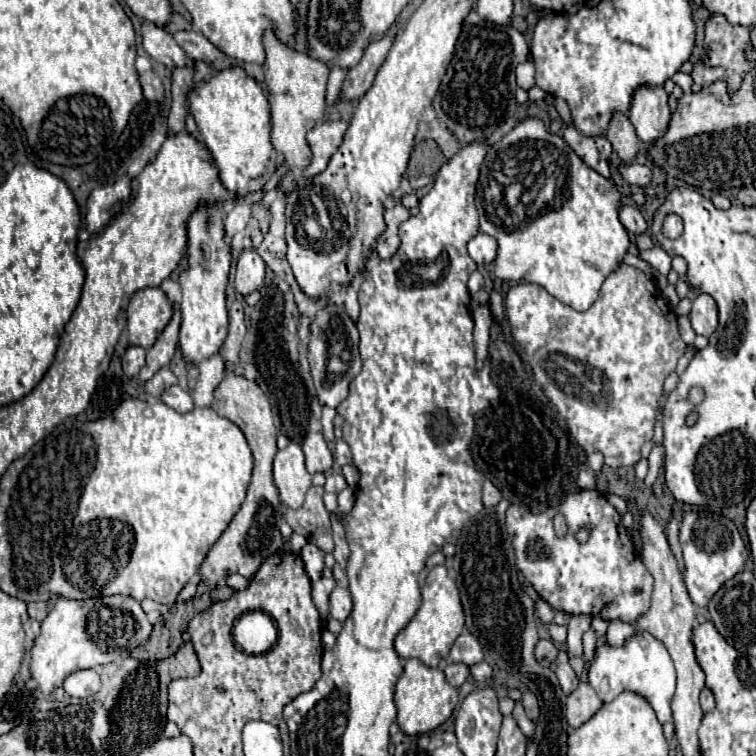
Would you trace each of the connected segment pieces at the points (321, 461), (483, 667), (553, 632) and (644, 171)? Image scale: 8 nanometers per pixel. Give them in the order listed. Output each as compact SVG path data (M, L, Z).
M321 431L311 433L303 441L303 453L305 453L305 467L311 475L325 473L333 465L333 455L331 455Z
M485 661L473 665L473 667L471 667L471 675L473 675L473 679L475 679L477 683L481 683L481 685L489 685L489 683L493 681L493 669L491 669Z
M555 623L549 627L549 637L551 637L551 641L555 643L557 649L561 649L565 645L565 635L567 635L567 627L561 627L561 625L555 625Z
M641 163L621 165L619 171L629 185L637 185L637 187L647 187L653 179L653 171L647 165L641 165Z

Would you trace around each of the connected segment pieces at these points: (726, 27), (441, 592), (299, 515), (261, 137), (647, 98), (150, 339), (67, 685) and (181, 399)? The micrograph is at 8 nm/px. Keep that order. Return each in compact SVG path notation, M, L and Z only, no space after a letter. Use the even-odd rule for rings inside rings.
M711 15L711 19L705 23L705 45L709 49L707 65L725 67L725 77L729 81L731 93L739 89L743 73L755 67L755 63L747 61L743 55L743 51L751 47L749 29L731 25L725 21L725 17Z
M437 565L429 571L427 583L421 589L421 595L423 595L423 603L419 611L409 621L409 625L395 637L395 651L399 653L399 657L405 657L405 659L417 657L425 665L437 667L441 659L449 655L453 641L461 635L465 625L465 615L459 599L459 589L455 581L449 577L445 565Z
M311 487L307 491L303 507L297 511L287 509L285 521L291 525L291 529L295 533L299 533L305 539L309 539L311 543L319 545L321 551L333 553L335 543L333 543L333 535L331 535L329 513L323 505L323 493L325 493L323 487Z
M243 69L217 73L189 95L189 111L201 133L223 187L235 197L261 191L277 169L279 155L271 143L271 111L263 89Z
M663 87L637 89L631 101L629 121L633 123L637 137L647 147L653 147L653 143L665 135L671 121L665 89Z
M149 287L131 297L127 307L127 331L131 345L149 349L173 317L173 305L161 287Z
M95 669L75 671L63 681L65 693L71 697L77 697L77 699L95 695L99 691L99 687L101 687L101 681L99 681L99 673Z
M173 385L173 387L165 389L163 395L161 395L161 401L165 405L169 405L171 409L175 409L177 413L187 413L187 411L193 409L191 395L187 391L183 391L179 385Z

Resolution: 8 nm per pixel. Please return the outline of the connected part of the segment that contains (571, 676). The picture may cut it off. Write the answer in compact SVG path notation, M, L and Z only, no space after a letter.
M561 651L561 653L557 655L557 669L555 669L555 673L557 673L559 685L561 685L561 689L563 689L563 693L565 693L565 695L569 695L569 693L573 693L573 691L577 689L579 679L577 679L575 671L571 669L569 659L567 659L567 653L565 653L565 651Z

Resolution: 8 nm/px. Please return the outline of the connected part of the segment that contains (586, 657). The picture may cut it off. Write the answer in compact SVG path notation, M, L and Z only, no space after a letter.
M587 631L583 635L583 661L585 663L591 663L595 659L595 649L597 649L597 639L593 631Z

